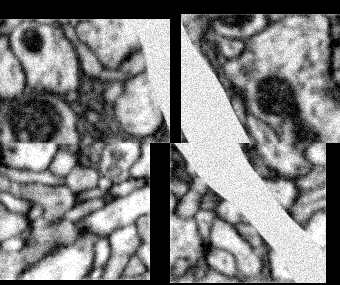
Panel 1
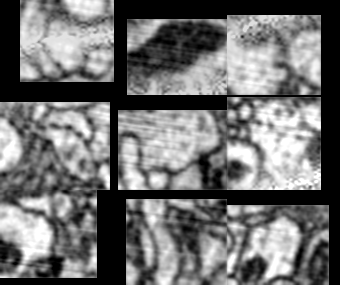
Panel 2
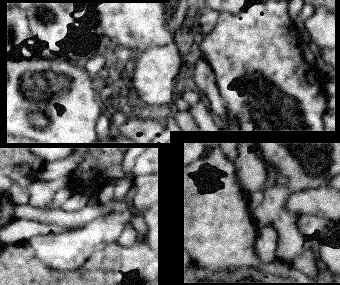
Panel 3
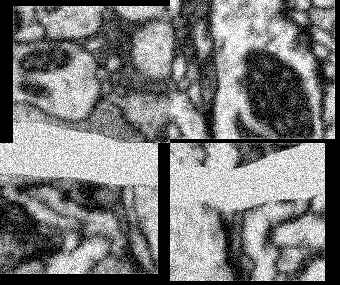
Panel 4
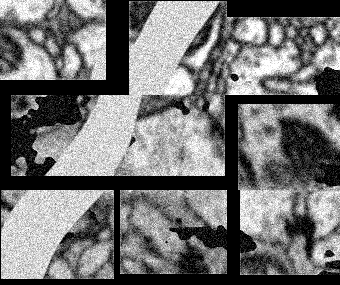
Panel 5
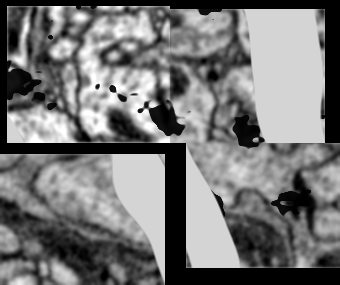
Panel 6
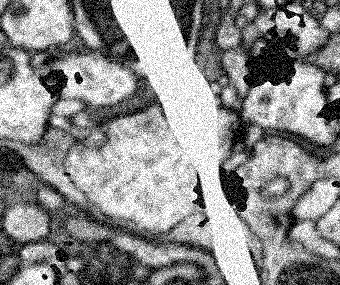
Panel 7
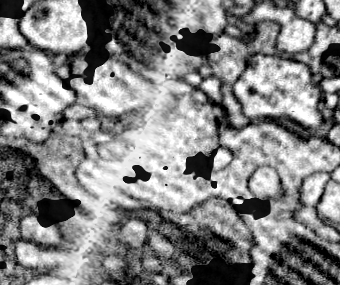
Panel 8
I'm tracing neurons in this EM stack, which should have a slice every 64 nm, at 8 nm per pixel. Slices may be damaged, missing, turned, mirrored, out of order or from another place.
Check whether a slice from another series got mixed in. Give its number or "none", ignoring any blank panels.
none

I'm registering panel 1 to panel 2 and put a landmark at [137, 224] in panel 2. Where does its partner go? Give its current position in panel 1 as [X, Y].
[70, 211]

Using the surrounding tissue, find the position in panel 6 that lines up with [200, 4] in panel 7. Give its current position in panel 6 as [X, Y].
[26, 12]

